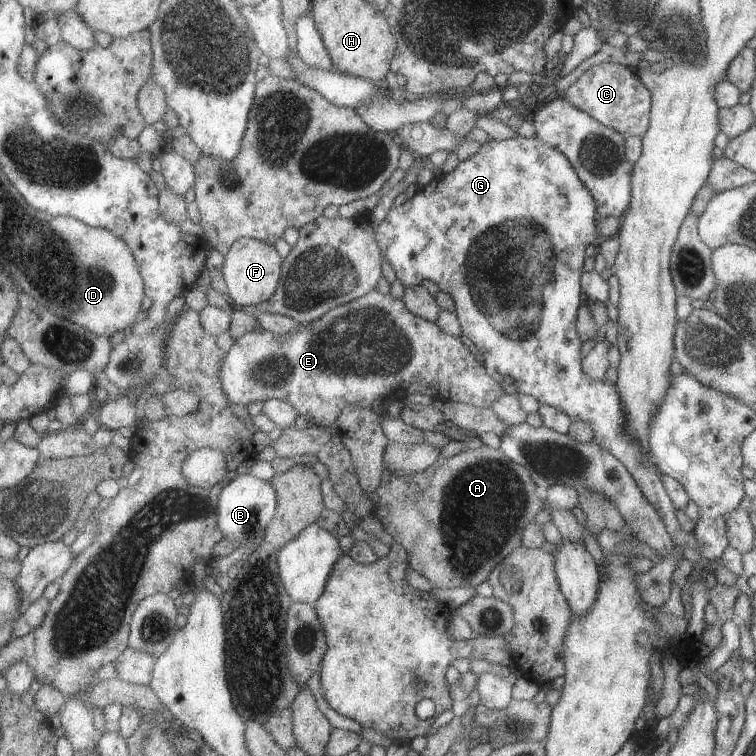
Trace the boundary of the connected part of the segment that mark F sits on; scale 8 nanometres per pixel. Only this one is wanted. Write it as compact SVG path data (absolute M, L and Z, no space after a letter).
M240 238L226 254L222 274L234 307L252 307L265 303L277 292L284 258L274 245L256 238Z

